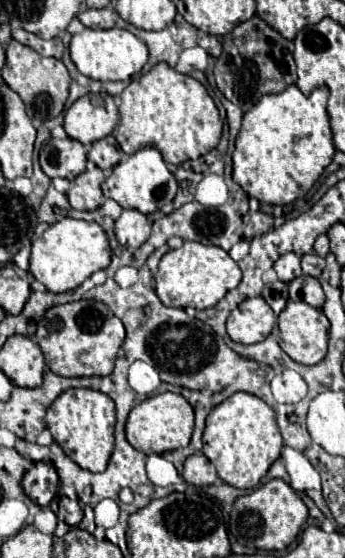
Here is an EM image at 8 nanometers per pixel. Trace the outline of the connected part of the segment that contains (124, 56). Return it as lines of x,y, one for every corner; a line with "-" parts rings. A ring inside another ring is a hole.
84,29
70,41
70,57
80,73
98,81
130,81
148,61
148,47
128,29

